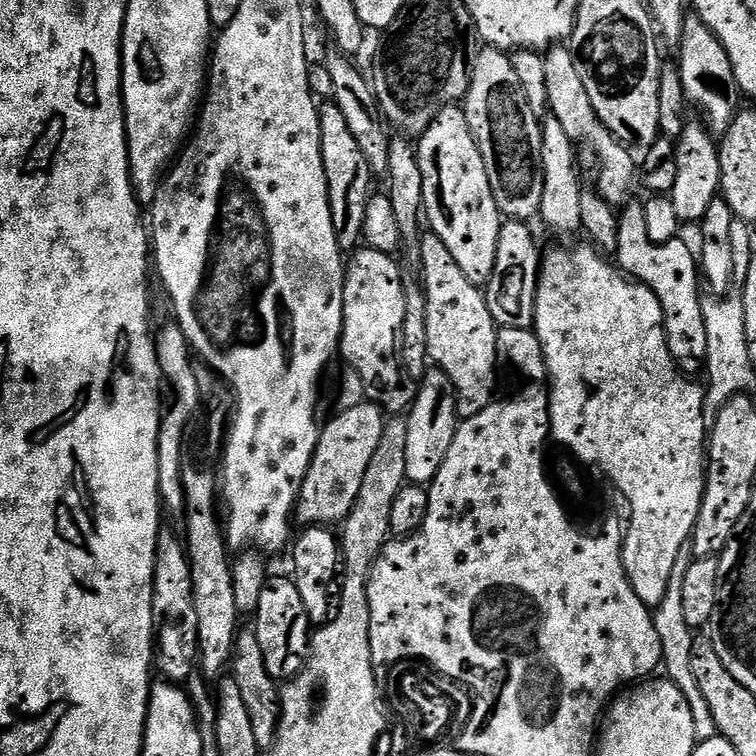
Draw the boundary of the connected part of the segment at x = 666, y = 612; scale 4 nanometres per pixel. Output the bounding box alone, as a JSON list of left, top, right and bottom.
[652,546,718,741]

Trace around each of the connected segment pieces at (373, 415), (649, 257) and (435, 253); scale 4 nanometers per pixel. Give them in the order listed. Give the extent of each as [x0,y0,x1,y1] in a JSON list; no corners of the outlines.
[[294,402,386,526],[614,202,706,374],[419,230,498,421]]

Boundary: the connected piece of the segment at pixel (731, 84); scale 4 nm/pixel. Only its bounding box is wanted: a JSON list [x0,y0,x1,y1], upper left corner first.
[678,14,742,138]

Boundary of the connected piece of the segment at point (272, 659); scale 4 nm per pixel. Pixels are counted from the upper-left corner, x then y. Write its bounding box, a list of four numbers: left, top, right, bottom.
[254,575,310,682]

